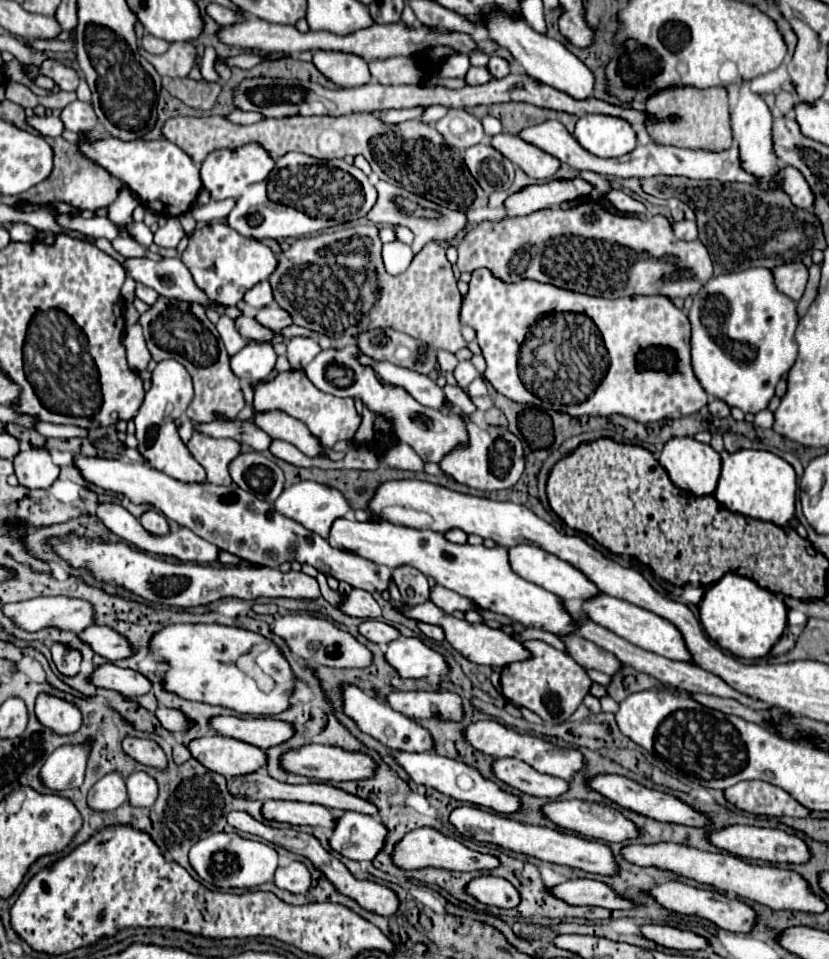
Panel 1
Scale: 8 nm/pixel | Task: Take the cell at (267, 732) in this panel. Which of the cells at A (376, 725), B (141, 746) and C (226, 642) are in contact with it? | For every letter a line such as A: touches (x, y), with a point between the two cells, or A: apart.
A: apart
B: apart
C: touches (259, 716)

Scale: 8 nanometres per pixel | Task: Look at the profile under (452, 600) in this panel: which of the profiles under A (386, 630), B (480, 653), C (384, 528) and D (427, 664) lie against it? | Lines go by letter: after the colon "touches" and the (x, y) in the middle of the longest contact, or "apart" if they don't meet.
A: apart
B: touches (440, 608)
C: touches (457, 593)
D: apart

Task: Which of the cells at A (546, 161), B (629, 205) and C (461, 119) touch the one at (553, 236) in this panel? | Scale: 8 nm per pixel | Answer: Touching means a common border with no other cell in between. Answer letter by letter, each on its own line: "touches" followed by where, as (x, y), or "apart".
A: apart
B: touches (631, 215)
C: apart

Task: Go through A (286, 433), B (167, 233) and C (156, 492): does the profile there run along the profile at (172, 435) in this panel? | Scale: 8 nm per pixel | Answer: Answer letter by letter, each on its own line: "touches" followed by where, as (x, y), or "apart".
A: apart
B: apart
C: touches (170, 475)

